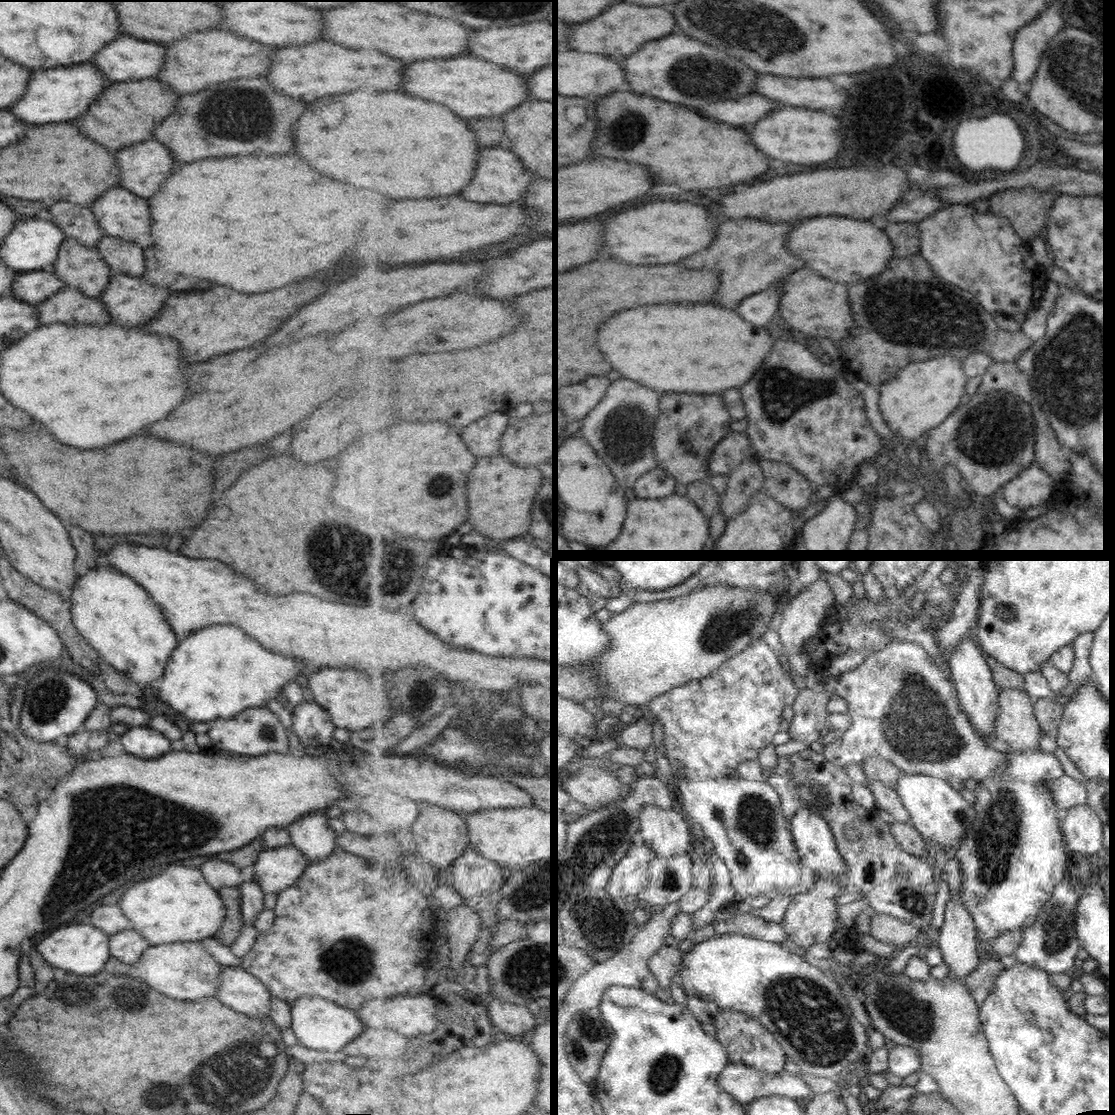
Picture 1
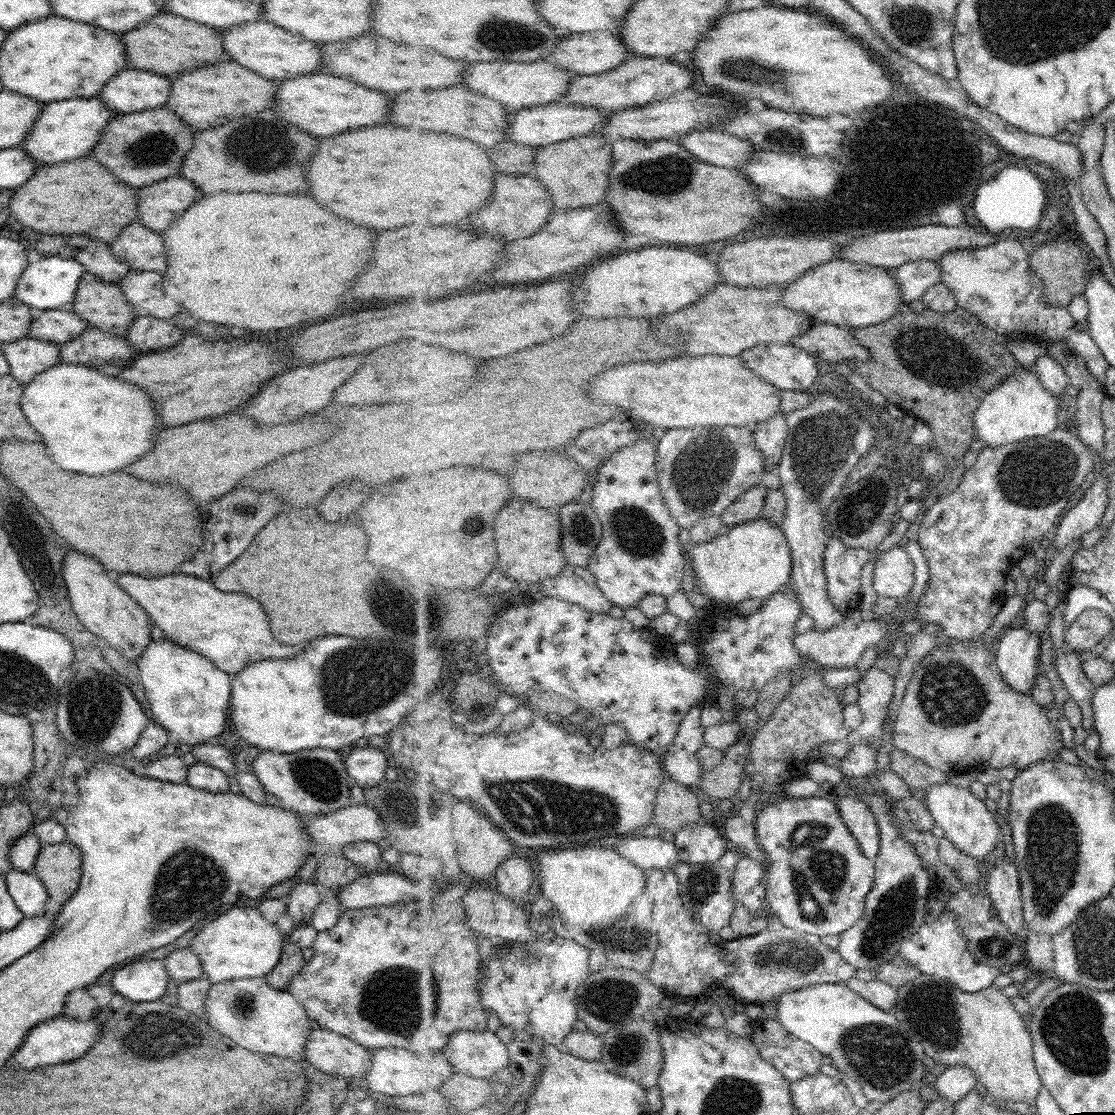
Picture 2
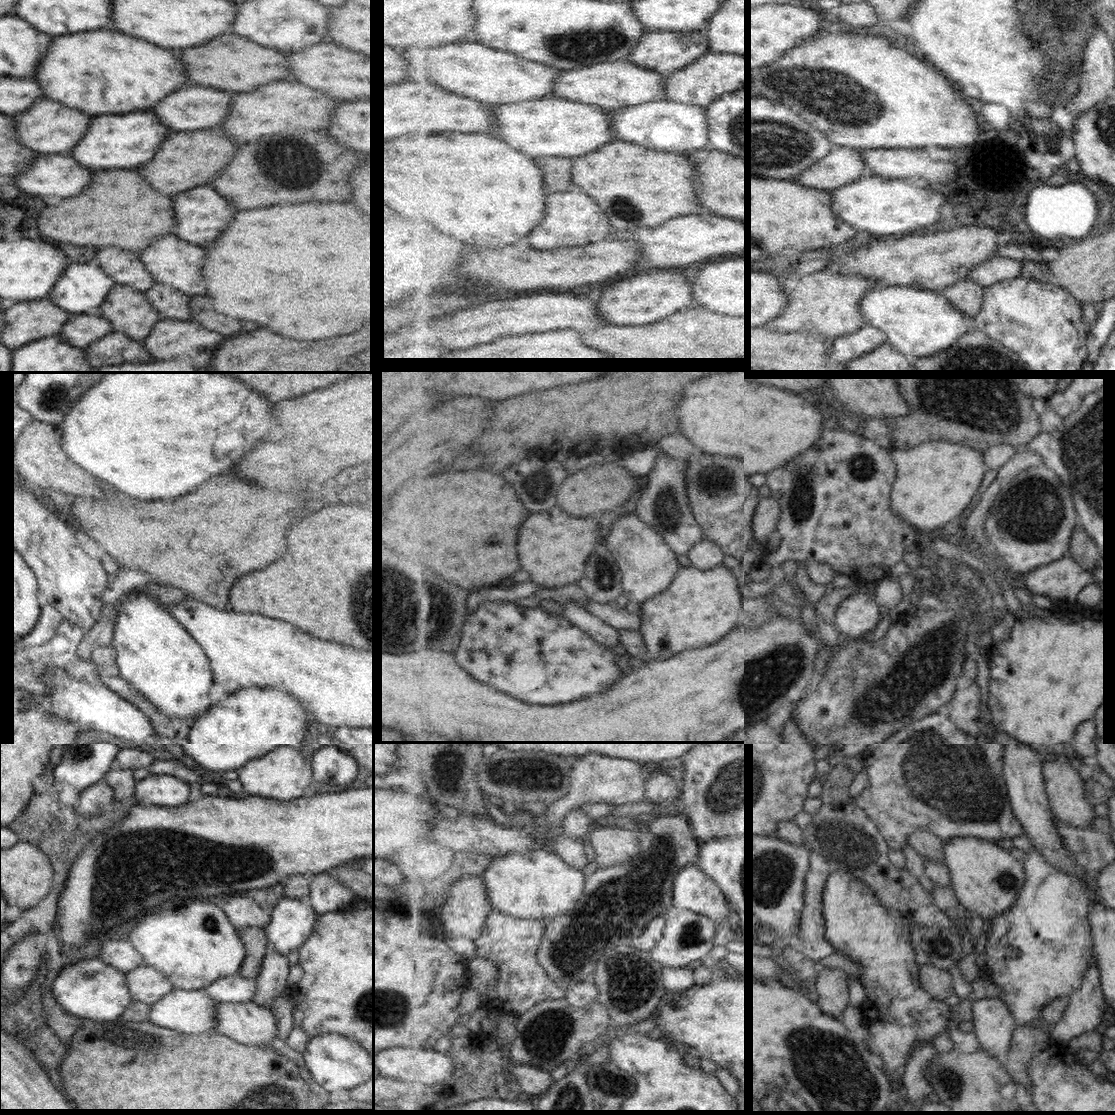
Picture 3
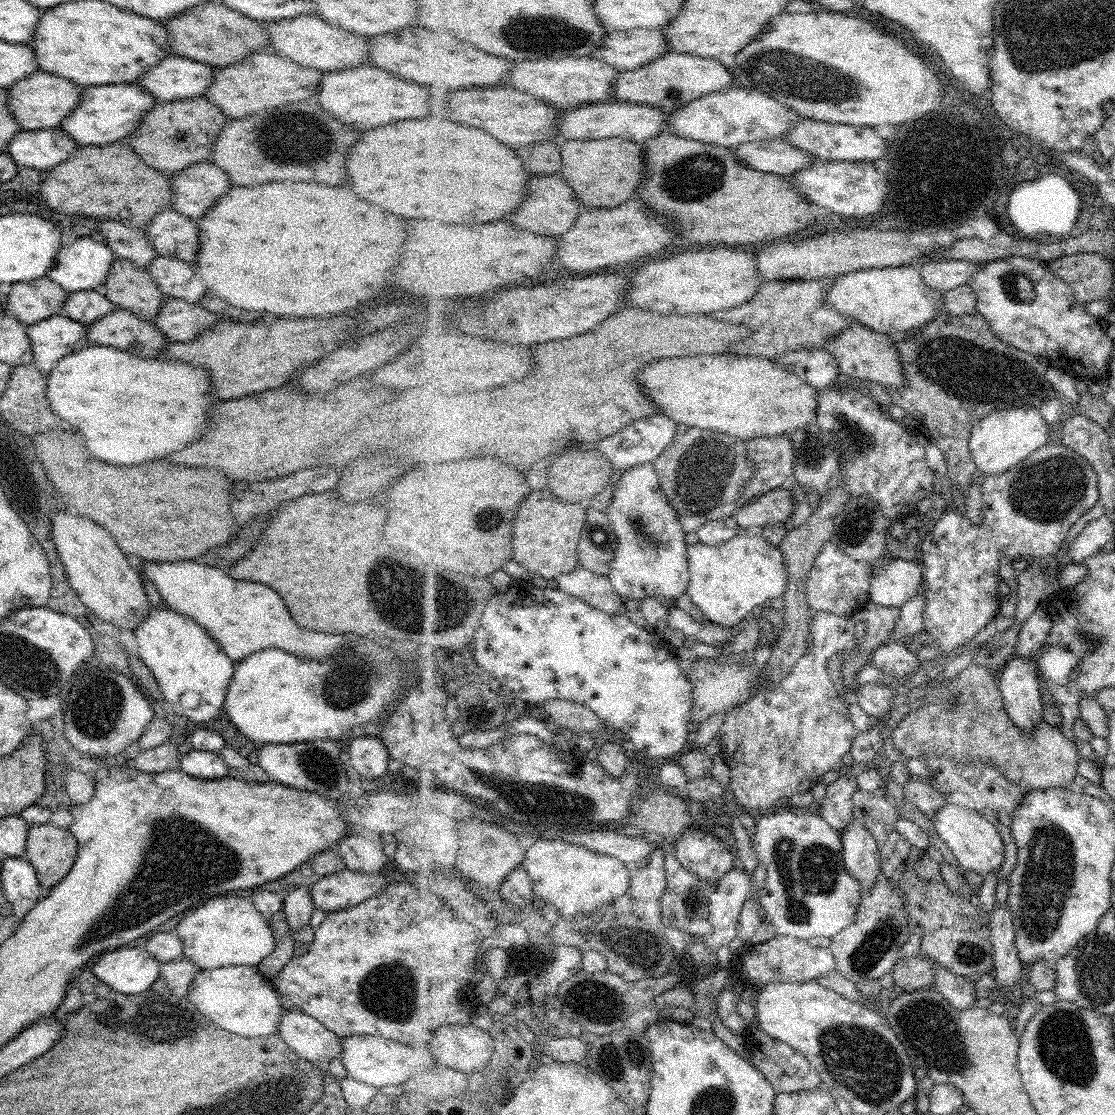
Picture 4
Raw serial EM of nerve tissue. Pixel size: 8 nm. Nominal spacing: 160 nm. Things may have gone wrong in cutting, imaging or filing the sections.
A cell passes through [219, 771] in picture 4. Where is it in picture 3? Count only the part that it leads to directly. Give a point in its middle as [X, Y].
[163, 790]

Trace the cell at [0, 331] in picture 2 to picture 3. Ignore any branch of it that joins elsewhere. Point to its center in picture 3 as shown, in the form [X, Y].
[25, 321]

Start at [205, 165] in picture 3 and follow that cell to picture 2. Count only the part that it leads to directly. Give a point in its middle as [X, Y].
[139, 149]

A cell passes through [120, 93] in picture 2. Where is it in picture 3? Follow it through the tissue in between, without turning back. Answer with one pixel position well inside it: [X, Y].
[193, 108]

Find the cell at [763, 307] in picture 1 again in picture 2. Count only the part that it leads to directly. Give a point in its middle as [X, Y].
[787, 368]

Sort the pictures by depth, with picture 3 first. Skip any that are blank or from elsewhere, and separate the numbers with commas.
3, 1, 4, 2

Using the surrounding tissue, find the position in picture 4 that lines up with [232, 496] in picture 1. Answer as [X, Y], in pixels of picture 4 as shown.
[287, 520]

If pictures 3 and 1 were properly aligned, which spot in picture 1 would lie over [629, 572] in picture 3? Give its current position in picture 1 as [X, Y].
[578, 508]

